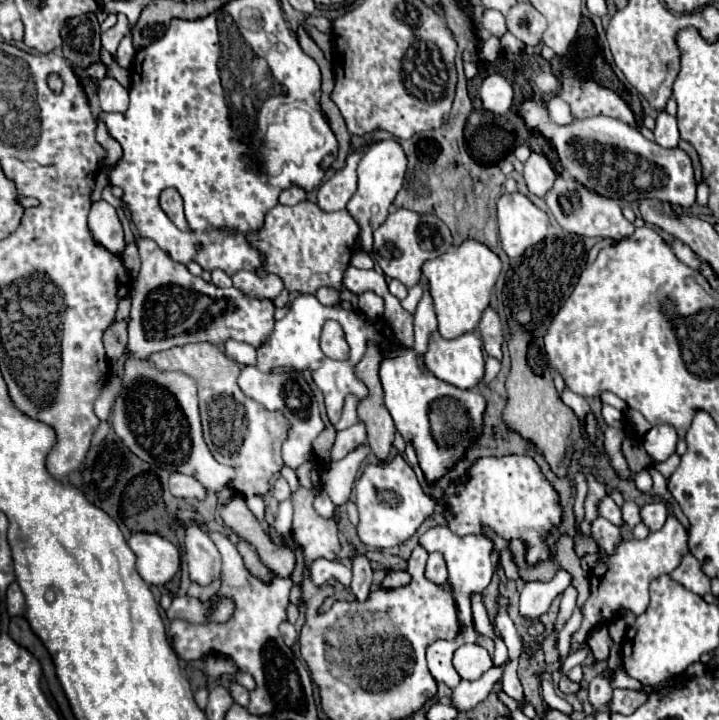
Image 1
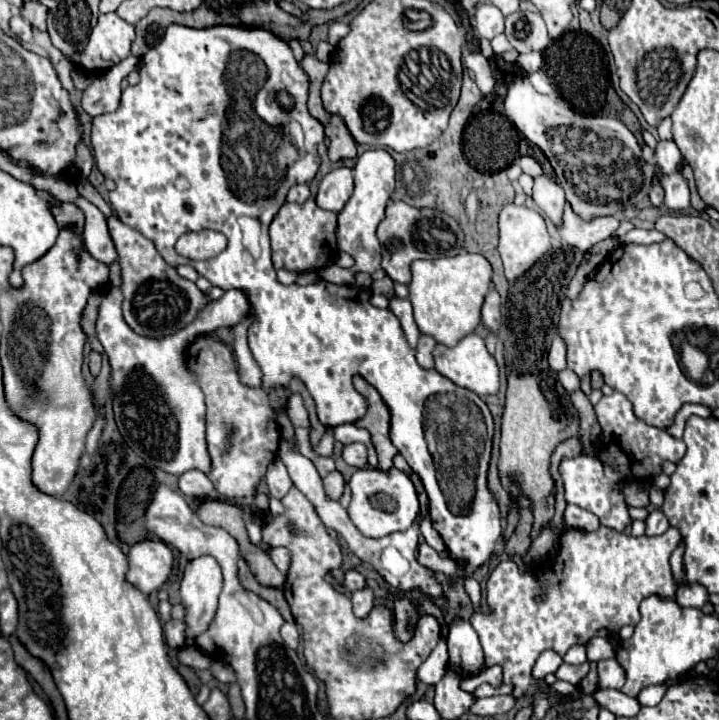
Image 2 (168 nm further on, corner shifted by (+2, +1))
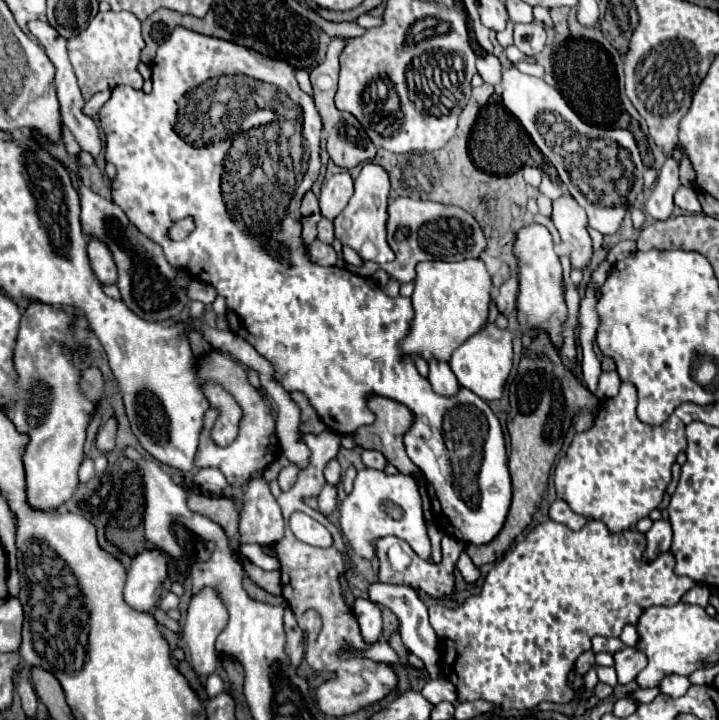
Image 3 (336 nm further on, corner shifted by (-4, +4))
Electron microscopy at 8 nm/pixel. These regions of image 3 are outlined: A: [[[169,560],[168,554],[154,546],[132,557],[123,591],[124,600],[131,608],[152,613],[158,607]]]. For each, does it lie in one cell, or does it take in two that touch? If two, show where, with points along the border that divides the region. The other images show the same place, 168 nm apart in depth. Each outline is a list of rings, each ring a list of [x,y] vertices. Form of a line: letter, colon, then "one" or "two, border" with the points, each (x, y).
A: one

